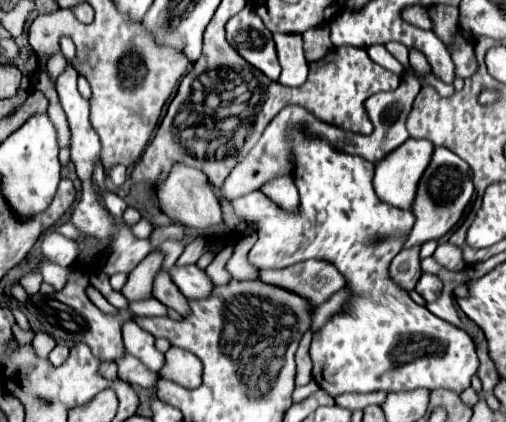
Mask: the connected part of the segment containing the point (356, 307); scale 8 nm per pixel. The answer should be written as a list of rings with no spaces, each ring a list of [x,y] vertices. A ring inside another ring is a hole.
[[[300,123],[290,127],[288,143],[296,161],[294,181],[302,197],[302,211],[298,215],[286,213],[286,221],[282,221],[282,229],[278,229],[274,237],[264,237],[264,229],[272,227],[272,217],[276,217],[278,205],[274,205],[260,191],[252,191],[250,195],[232,201],[232,207],[240,211],[238,217],[250,227],[254,227],[256,231],[258,241],[248,255],[250,263],[256,269],[280,269],[306,259],[326,259],[336,269],[342,271],[342,275],[348,281],[348,287],[354,289],[356,293],[350,301],[346,301],[342,313],[334,315],[334,319],[330,319],[326,327],[320,329],[312,339],[310,357],[314,363],[312,369],[314,381],[332,397],[338,397],[342,393],[370,393],[370,391],[386,391],[386,393],[416,391],[416,389],[432,391],[440,387],[462,393],[462,389],[470,387],[470,379],[478,369],[478,357],[472,339],[468,337],[466,331],[438,319],[424,305],[414,303],[408,291],[394,285],[388,273],[392,257],[396,257],[402,251],[404,235],[414,225],[412,211],[398,209],[376,197],[372,189],[374,163],[358,155],[348,155],[334,149],[326,139],[318,135],[310,135],[310,131]],[[376,237],[386,237],[386,241],[374,245]]]

